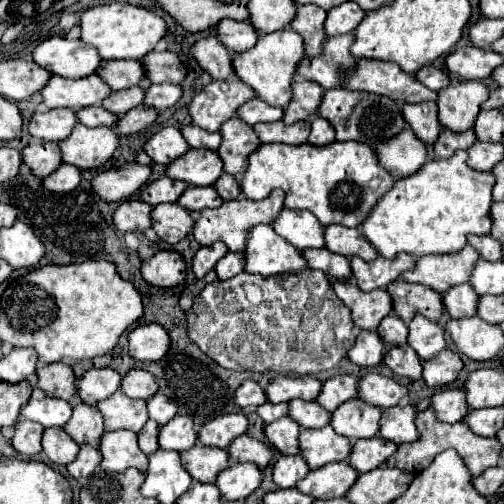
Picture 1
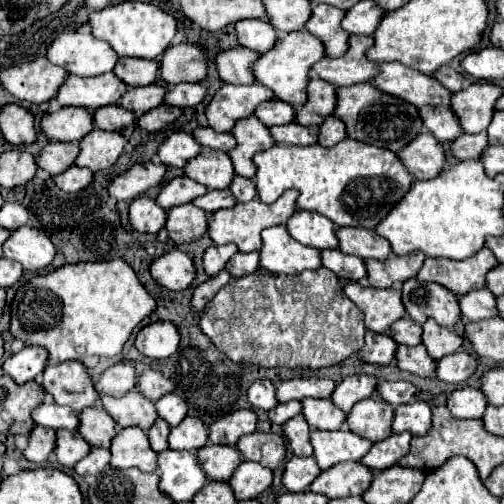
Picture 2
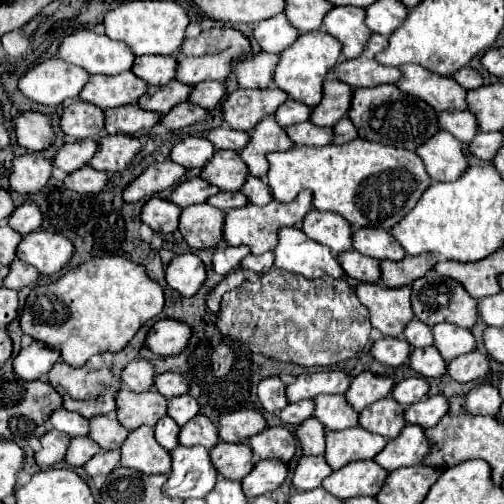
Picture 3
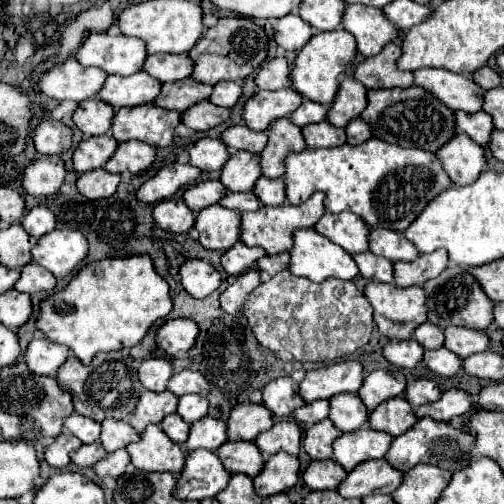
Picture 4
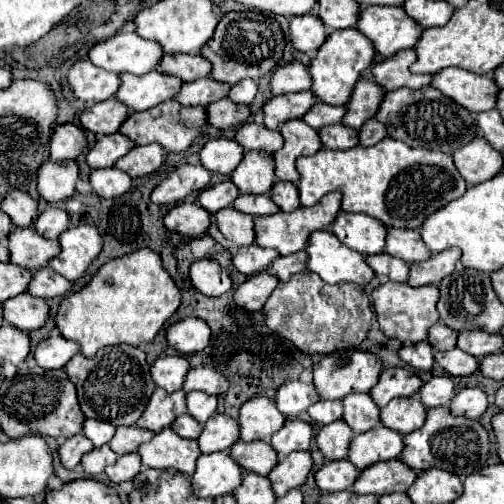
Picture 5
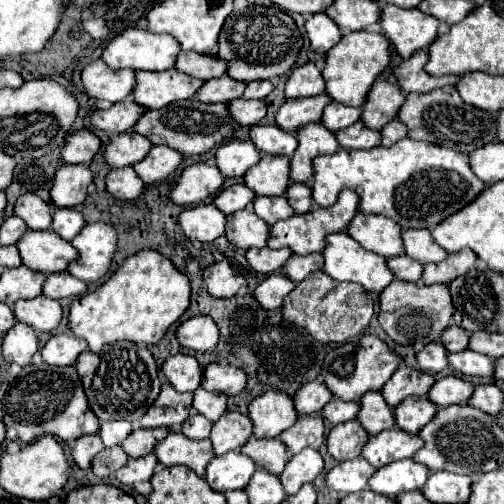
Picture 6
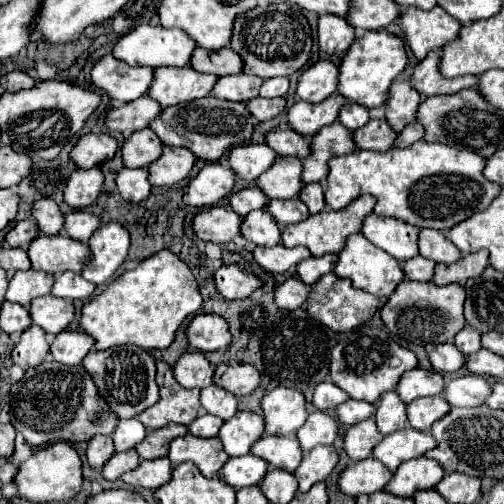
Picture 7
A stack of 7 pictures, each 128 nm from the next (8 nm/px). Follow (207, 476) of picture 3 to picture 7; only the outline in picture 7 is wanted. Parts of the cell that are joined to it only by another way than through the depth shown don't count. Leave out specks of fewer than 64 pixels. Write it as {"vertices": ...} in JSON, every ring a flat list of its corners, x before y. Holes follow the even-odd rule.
{"vertices":[[246,454,246,456,238,456,238,458,230,458,222,470,218,472,218,476,234,486,234,488,246,488,246,486,256,486,258,482,262,482,262,478,268,472,268,464,264,460,260,460,254,454]]}

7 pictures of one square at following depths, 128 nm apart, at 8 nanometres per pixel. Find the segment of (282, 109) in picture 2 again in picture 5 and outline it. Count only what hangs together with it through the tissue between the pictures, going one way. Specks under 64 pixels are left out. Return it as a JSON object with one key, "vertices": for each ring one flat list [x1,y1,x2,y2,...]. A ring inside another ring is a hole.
{"vertices":[[318,102,310,108,310,112,304,116,304,122,310,124,312,128,322,128,322,126,330,126,330,124,338,124,342,122,344,114,346,114,346,106,330,106,324,102]]}

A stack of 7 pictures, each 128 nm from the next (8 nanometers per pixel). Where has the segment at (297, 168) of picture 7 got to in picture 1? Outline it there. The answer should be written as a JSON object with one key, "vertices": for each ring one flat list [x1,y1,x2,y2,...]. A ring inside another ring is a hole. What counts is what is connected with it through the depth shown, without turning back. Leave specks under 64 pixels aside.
{"vertices":[[190,148,184,156,168,164,166,176,188,182,192,186,214,186,222,172,224,164,214,150]]}

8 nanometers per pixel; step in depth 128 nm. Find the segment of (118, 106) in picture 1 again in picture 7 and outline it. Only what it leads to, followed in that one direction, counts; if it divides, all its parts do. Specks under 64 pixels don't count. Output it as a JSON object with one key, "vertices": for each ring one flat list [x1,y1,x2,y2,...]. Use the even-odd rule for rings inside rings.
{"vertices":[[248,74,222,76,222,78,216,82,216,86,214,86,214,90,212,90,212,96,216,96,216,98,222,98,222,100,248,102,248,100,252,100,252,98,256,98,256,96,258,96,258,90,260,90,260,84,262,84,262,82,264,82,264,80,260,80,258,76,248,76]]}

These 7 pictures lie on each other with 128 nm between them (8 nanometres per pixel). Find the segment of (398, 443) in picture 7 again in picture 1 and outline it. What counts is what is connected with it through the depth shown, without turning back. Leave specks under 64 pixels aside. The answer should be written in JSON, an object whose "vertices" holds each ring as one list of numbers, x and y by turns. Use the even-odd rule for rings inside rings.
{"vertices":[[324,426,320,430,300,432,300,452,308,460,308,466,316,470,330,462,348,460,352,444,346,436,340,436,330,426]]}

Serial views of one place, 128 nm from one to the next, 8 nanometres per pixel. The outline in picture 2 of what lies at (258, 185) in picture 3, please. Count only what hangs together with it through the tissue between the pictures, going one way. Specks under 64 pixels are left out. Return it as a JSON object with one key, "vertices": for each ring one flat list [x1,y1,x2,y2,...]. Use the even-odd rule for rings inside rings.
{"vertices":[[236,176,230,184,230,192,236,196,236,202,250,202,256,198,256,184,252,184,252,178]]}

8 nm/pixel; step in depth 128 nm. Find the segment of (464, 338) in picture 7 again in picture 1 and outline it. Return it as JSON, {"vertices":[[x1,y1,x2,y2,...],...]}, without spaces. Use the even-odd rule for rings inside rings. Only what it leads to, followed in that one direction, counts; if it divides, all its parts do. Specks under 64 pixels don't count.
{"vertices":[[386,316,380,326,378,326,378,336,392,346,402,346,406,344,408,338,408,326,398,318,398,316]]}

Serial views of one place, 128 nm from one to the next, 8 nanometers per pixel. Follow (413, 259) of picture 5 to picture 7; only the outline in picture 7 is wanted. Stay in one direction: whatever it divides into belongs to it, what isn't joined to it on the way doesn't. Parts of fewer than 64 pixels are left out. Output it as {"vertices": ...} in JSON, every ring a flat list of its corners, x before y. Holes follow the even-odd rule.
{"vertices":[[432,228,421,229,418,247,419,254,424,258,432,258,437,263,452,264,462,258,460,250,450,240,446,240,442,232,436,232]]}

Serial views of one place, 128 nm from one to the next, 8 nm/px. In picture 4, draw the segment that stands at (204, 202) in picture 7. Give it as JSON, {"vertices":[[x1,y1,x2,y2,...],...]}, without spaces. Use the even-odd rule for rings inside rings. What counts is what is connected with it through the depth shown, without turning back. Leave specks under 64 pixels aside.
{"vertices":[[168,164,164,166,156,176,152,176,148,182,142,184,142,188,136,192,136,198,146,204,156,204,166,198,172,198,178,190,190,188,196,184,200,176,200,170,192,164]]}

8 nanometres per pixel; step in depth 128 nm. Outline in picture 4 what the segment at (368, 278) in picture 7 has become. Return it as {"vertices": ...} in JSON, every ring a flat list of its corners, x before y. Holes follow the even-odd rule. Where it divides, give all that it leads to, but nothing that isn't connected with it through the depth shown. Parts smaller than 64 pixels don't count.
{"vertices":[[302,228,294,232,290,256,292,274,306,276,312,282,324,282,326,278,354,280,358,276,352,254,344,252,344,248,338,244,332,244,314,228]]}

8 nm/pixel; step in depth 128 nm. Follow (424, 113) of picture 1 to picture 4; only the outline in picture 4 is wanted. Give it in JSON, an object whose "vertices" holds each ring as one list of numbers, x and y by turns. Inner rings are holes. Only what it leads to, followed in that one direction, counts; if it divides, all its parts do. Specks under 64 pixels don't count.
{"vertices":[[484,110,474,112,474,114,456,112,456,128,466,132,478,144,488,146,490,134,494,130,494,124,492,124,492,116,488,116]]}

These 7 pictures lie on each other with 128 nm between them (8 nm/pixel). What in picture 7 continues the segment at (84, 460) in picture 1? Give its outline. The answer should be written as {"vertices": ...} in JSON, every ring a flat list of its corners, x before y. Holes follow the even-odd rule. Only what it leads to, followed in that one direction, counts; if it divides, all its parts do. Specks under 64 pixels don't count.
{"vertices":[[156,458,156,460,142,460,142,464,126,472,122,480,134,488,148,488,156,490,160,484,166,484,172,478,172,462,168,458]]}

